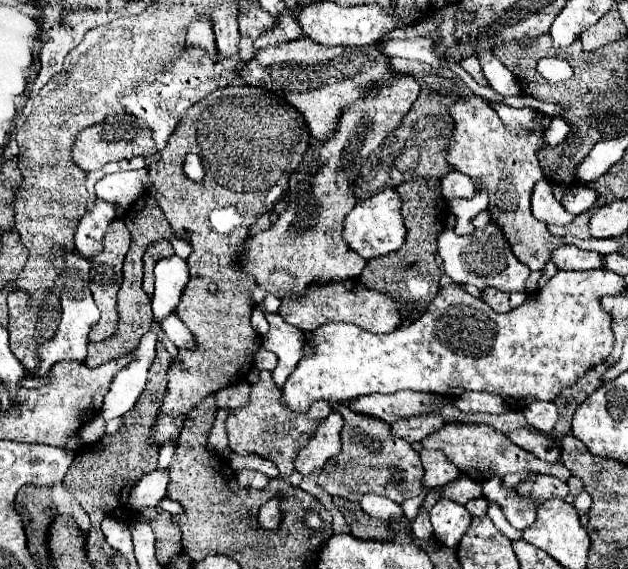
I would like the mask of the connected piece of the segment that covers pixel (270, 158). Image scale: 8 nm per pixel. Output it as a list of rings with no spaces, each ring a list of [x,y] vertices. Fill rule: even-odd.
[[[230,85],[224,89],[216,89],[206,99],[192,105],[186,111],[186,117],[178,121],[178,129],[170,135],[166,147],[160,151],[160,161],[148,167],[152,183],[146,193],[156,199],[158,207],[162,209],[178,239],[184,239],[194,249],[186,259],[190,269],[190,281],[186,283],[182,299],[174,313],[192,331],[196,349],[178,349],[178,355],[172,357],[168,369],[168,389],[154,421],[154,433],[150,437],[158,447],[178,439],[178,433],[182,429],[182,417],[188,409],[192,409],[192,405],[196,405],[212,391],[244,381],[246,373],[254,369],[254,353],[262,345],[262,337],[250,325],[250,315],[256,305],[252,301],[252,289],[256,285],[256,279],[246,273],[240,273],[238,261],[244,253],[244,241],[248,239],[250,227],[262,213],[272,211],[276,201],[286,195],[288,177],[306,153],[310,145],[308,139],[310,133],[306,129],[304,117],[296,109],[292,109],[284,99],[266,89]],[[188,153],[198,153],[202,159],[206,171],[202,183],[188,179],[182,171],[182,163]]]

